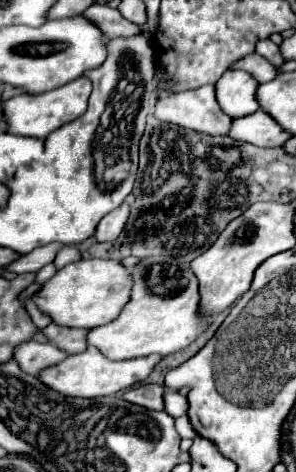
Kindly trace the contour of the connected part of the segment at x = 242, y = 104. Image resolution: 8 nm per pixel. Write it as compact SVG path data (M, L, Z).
M225 71L215 83L215 97L221 111L231 119L255 113L259 109L259 103L255 101L257 85L259 83L247 71Z

